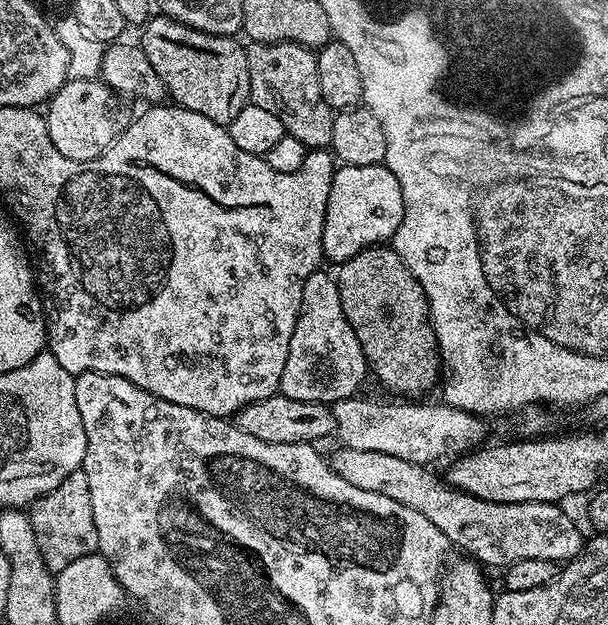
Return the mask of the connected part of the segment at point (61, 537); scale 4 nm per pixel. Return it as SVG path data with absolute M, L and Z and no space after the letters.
M83 469L70 473L57 487L30 505L34 537L38 537L44 564L59 573L83 555L91 555L100 546L98 529L94 525L94 508L90 505L90 480Z

